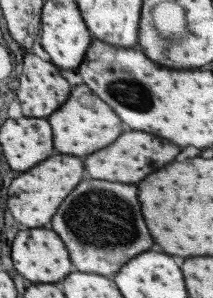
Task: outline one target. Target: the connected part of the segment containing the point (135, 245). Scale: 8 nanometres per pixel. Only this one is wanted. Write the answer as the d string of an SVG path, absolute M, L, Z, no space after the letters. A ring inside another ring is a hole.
M81 180L63 204L59 204L49 226L63 240L73 266L81 272L103 272L101 276L113 276L129 258L151 248L151 236L139 212L135 186L129 184Z

